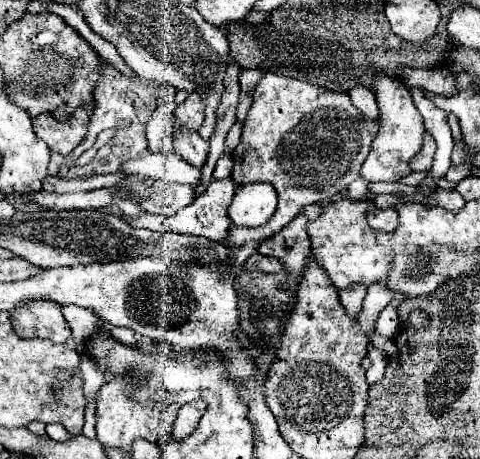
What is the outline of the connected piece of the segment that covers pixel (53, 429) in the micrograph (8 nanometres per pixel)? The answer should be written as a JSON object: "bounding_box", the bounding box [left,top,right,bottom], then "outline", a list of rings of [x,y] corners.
{"bounding_box":[46,423,74,443],"outline":[[[58,423],[46,425],[46,433],[48,433],[50,439],[62,441],[62,443],[66,443],[66,439],[72,439],[72,437],[74,437],[74,435],[70,435],[70,431],[66,431],[66,429],[64,429],[62,425],[58,425]]]}

